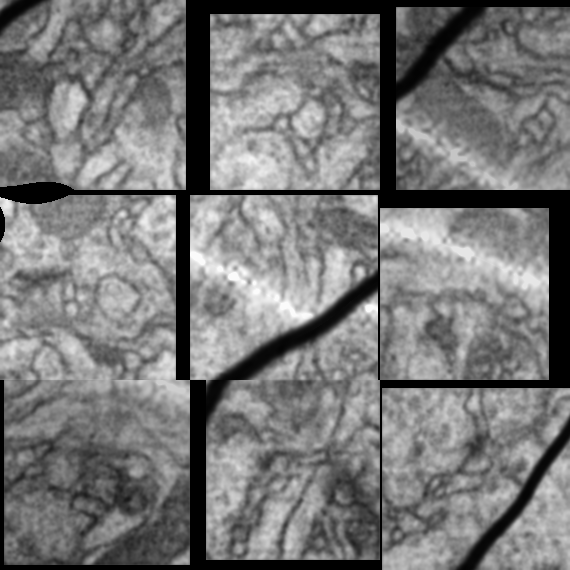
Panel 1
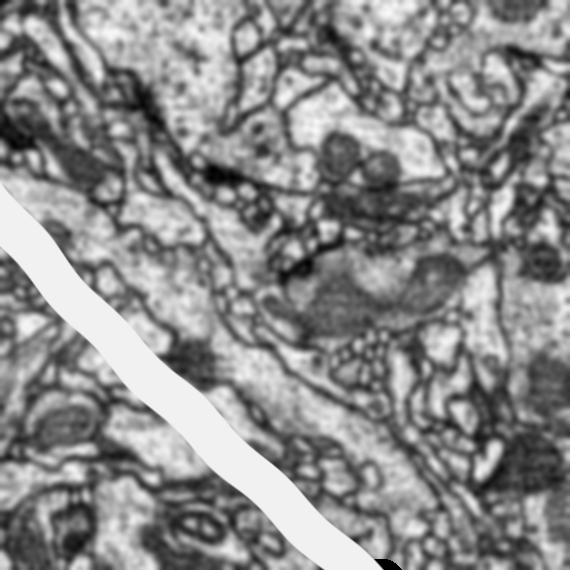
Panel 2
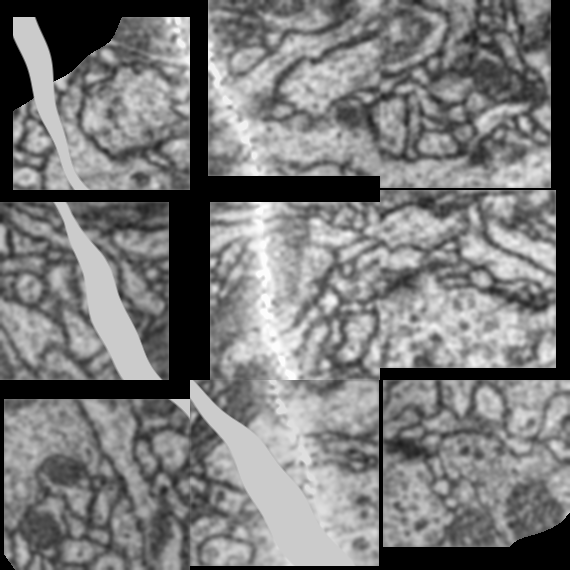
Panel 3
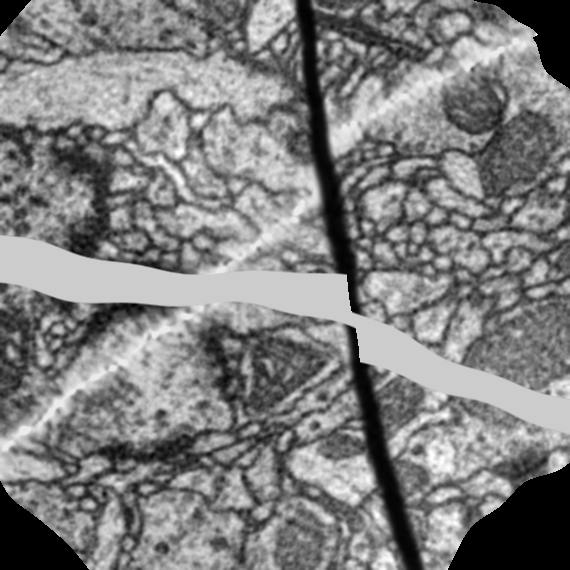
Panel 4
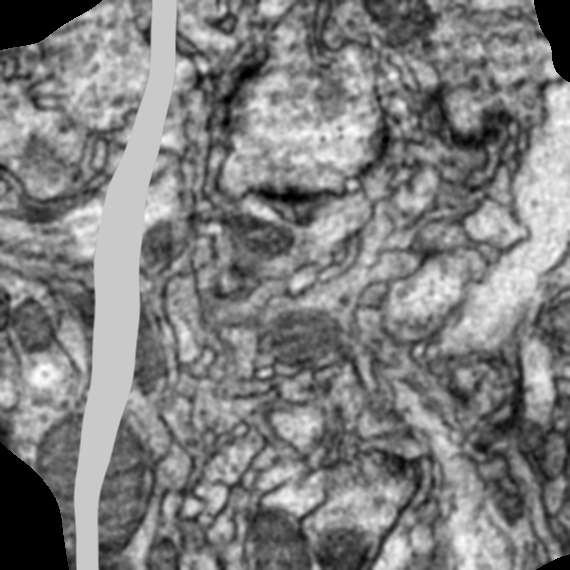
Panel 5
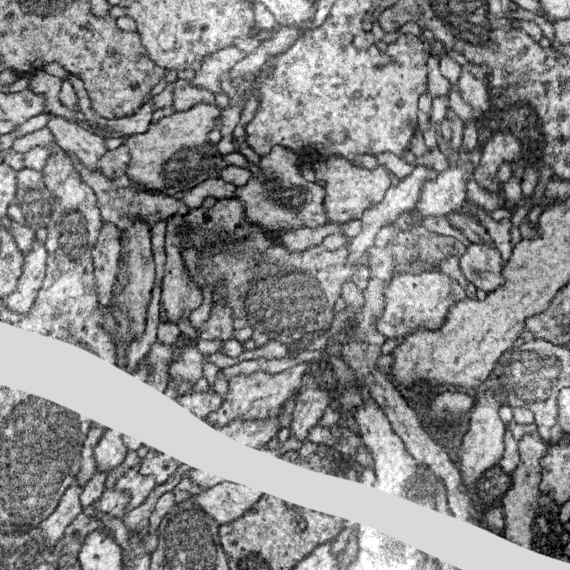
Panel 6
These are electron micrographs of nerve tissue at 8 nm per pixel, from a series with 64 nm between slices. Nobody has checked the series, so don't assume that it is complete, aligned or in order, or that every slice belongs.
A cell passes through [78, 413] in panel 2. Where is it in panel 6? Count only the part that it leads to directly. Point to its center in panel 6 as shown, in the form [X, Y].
[528, 377]

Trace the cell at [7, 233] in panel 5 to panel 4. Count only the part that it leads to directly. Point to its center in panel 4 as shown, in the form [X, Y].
[384, 561]

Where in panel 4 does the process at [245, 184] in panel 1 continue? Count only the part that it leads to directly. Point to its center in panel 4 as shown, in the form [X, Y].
[285, 151]

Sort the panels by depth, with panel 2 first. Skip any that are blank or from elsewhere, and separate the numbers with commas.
2, 3, 1, 6, 5, 4

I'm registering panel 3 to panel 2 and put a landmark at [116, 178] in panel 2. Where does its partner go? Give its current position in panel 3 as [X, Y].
[492, 225]

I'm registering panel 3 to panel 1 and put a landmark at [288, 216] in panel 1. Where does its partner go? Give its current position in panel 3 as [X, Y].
[149, 510]

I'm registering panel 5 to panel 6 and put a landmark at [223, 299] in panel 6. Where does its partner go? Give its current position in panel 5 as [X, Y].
[235, 347]

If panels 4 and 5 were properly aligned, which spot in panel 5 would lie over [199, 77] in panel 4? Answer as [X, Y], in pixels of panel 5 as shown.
[525, 268]

